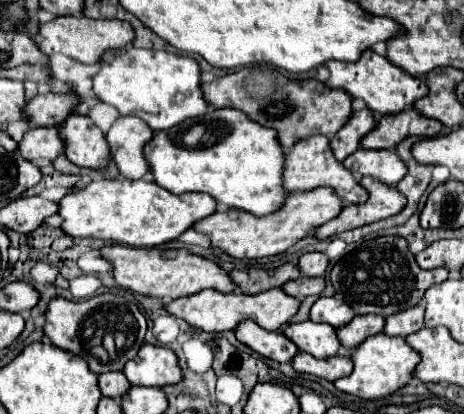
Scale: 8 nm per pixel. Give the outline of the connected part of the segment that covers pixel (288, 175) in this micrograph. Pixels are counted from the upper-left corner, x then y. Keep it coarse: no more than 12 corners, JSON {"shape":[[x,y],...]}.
{"shape":[[326,136],[286,152],[284,188],[334,188],[346,204],[368,192],[332,156]]}

